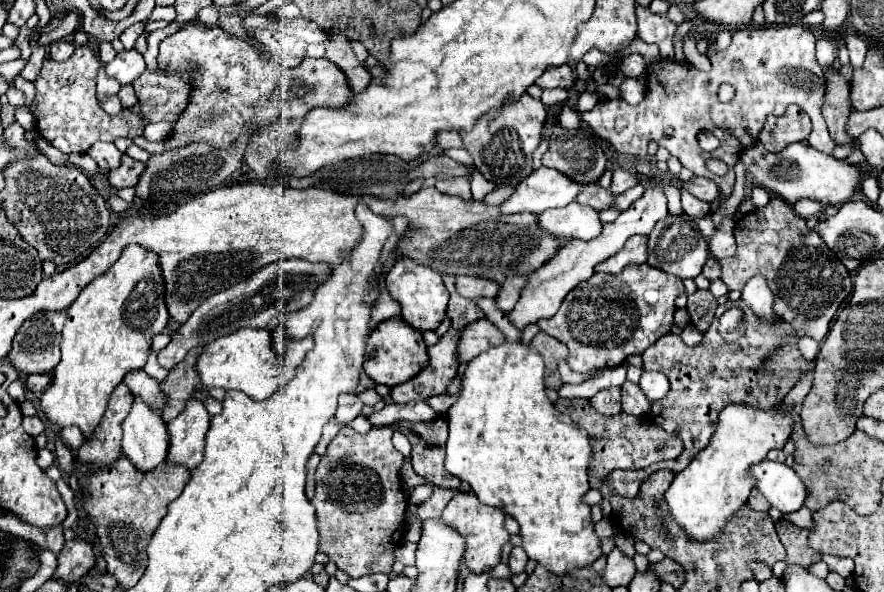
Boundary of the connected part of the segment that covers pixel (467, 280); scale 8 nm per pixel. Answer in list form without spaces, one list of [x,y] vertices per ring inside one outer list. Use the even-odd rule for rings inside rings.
[[[456,276],[456,288],[466,298],[478,298],[478,296],[496,296],[498,282],[492,282],[488,278],[476,278],[476,276]]]

